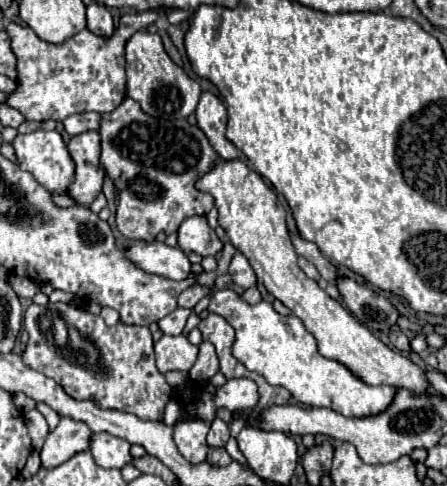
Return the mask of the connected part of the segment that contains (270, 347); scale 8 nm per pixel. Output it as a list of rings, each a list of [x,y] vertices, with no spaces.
[[[194,285],[180,293],[178,307],[194,307],[202,297],[210,295],[208,311],[224,317],[236,331],[232,345],[232,355],[246,365],[250,371],[260,373],[270,385],[280,385],[290,391],[290,395],[308,407],[328,407],[344,417],[364,417],[384,411],[396,393],[394,387],[378,385],[370,387],[354,377],[342,363],[326,359],[316,349],[316,339],[304,329],[302,321],[294,315],[278,315],[272,303],[260,301],[250,305],[240,299],[232,289],[214,289]]]

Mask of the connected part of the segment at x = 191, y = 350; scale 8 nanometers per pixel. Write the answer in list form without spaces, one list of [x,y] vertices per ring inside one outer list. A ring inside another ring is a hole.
[[[162,335],[160,341],[154,343],[156,367],[160,373],[168,371],[190,371],[196,361],[198,347],[194,347],[184,335],[170,337]]]

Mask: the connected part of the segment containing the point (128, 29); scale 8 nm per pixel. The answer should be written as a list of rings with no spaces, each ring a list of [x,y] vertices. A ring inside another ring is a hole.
[[[166,9],[130,11],[120,17],[120,23],[112,37],[100,37],[84,29],[62,45],[42,41],[30,27],[10,23],[6,33],[10,37],[12,51],[16,53],[16,89],[6,95],[6,105],[18,109],[28,121],[64,121],[74,113],[94,111],[108,113],[120,105],[126,93],[124,73],[124,45],[132,33],[156,23]],[[128,35],[128,37],[126,37]]]

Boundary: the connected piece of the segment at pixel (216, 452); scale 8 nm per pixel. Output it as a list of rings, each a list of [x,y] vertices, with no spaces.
[[[214,447],[208,451],[208,459],[206,461],[210,465],[214,465],[214,467],[226,467],[226,465],[232,463],[230,455],[226,453],[226,449],[214,449]]]

